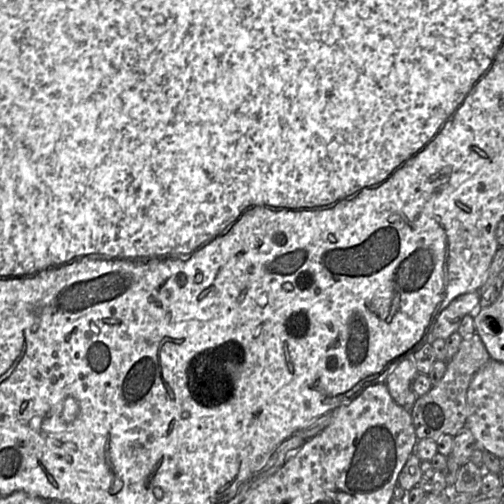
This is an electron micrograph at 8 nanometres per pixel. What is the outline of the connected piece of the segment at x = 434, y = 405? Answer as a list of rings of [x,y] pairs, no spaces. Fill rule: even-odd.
[[[476,332],[462,340],[458,352],[448,361],[441,380],[426,394],[417,397],[410,411],[417,442],[421,439],[437,441],[445,435],[455,436],[466,427],[468,388],[477,371],[489,359],[487,349]]]

